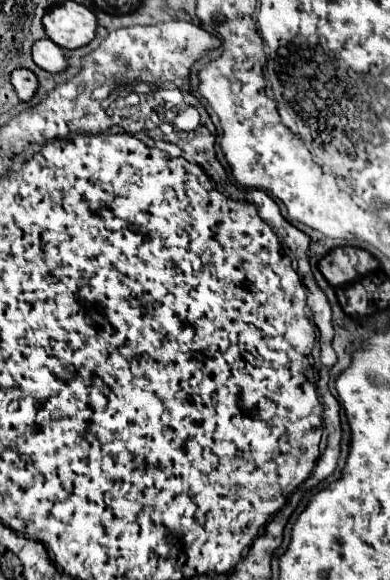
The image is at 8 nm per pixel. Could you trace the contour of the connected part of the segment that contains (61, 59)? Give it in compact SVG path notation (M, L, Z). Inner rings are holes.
M48 37L34 43L32 59L38 67L50 73L62 73L68 69L68 59L64 55L64 49L58 47L54 41L50 41Z

